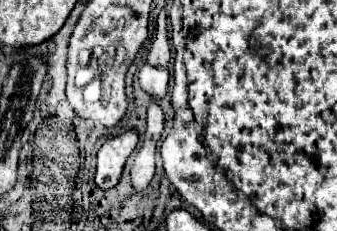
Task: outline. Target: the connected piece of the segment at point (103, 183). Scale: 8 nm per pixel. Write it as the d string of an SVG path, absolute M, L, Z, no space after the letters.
M134 128L106 140L106 144L98 152L98 168L94 176L98 188L108 190L118 184L126 158L134 152L136 144L138 144L138 132Z

